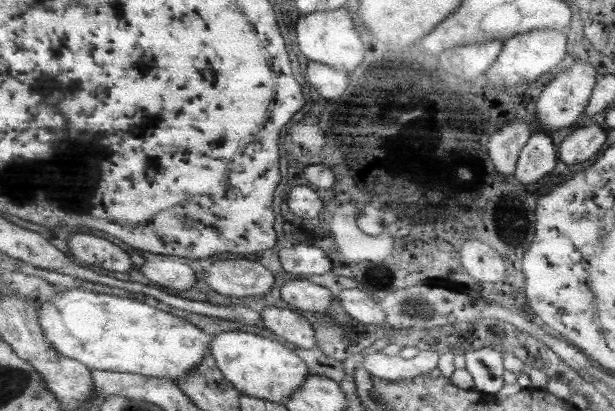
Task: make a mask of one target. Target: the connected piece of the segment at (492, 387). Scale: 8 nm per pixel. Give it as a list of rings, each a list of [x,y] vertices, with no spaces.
[[[484,347],[480,351],[470,351],[465,356],[465,369],[472,375],[474,388],[487,394],[499,394],[506,385],[503,353]]]

